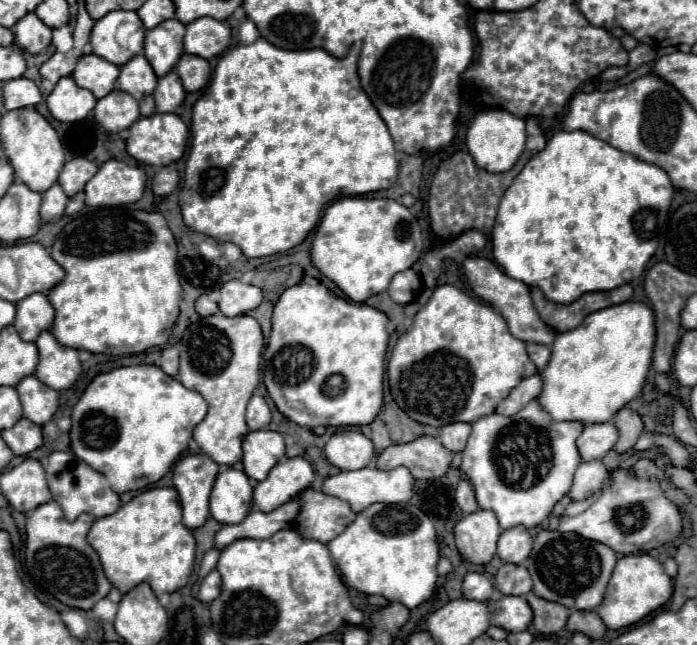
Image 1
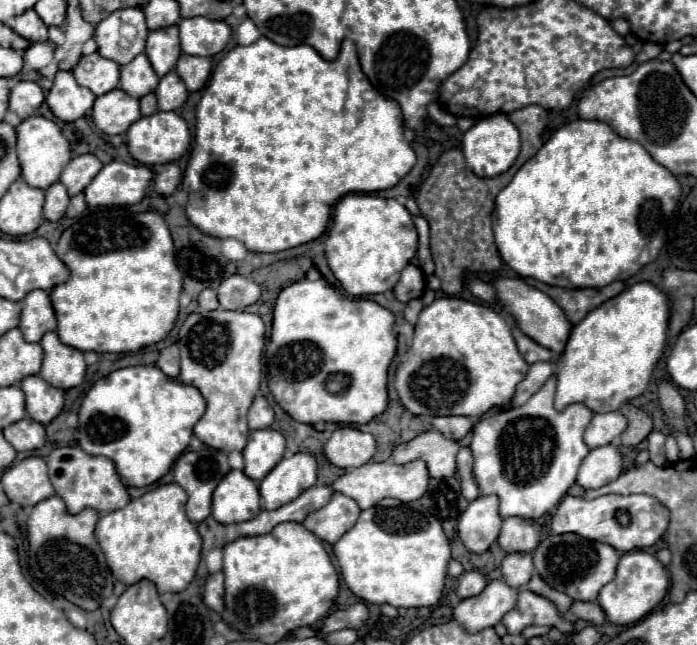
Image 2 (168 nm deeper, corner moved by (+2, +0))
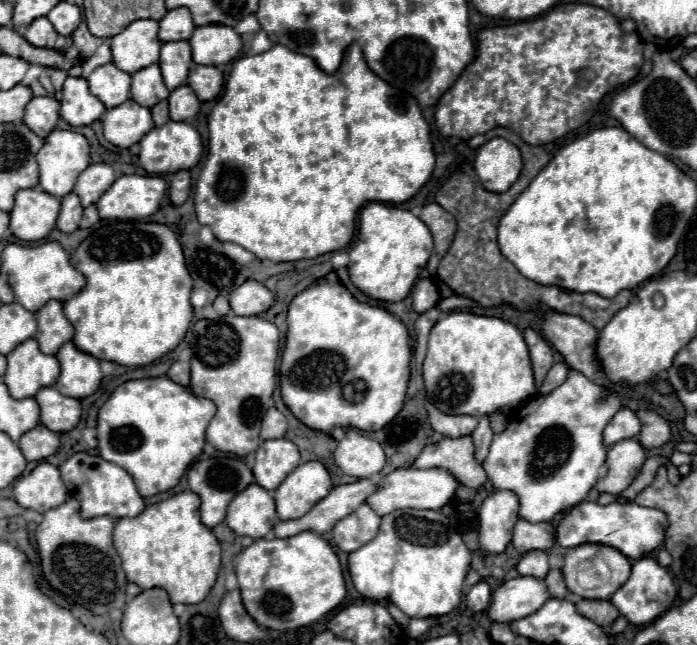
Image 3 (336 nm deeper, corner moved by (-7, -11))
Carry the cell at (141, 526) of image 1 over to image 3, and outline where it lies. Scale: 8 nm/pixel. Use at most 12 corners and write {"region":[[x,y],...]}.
{"region":[[188,490],[116,522],[130,582],[198,604],[220,544]]}

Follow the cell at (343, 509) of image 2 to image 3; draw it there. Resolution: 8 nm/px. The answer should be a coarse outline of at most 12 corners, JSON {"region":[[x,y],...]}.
{"region":[[362,504],[334,526],[344,552],[362,548],[378,534],[382,518]]}

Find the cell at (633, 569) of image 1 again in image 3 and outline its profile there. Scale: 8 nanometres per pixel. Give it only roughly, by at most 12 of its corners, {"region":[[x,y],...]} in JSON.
{"region":[[654,558],[632,564],[612,594],[620,614],[642,626],[676,598],[668,570]]}

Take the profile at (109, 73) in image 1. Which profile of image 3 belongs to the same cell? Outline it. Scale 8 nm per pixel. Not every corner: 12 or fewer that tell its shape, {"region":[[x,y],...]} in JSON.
{"region":[[98,66],[90,92],[116,108],[130,98],[130,74]]}

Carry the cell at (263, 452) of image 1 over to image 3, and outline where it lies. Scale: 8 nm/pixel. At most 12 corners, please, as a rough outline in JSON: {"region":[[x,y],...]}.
{"region":[[286,438],[264,440],[252,468],[256,482],[276,490],[300,464]]}

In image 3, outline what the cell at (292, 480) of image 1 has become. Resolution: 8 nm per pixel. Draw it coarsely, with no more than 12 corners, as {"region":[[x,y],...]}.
{"region":[[300,464],[274,490],[280,520],[296,520],[332,488],[326,466]]}

